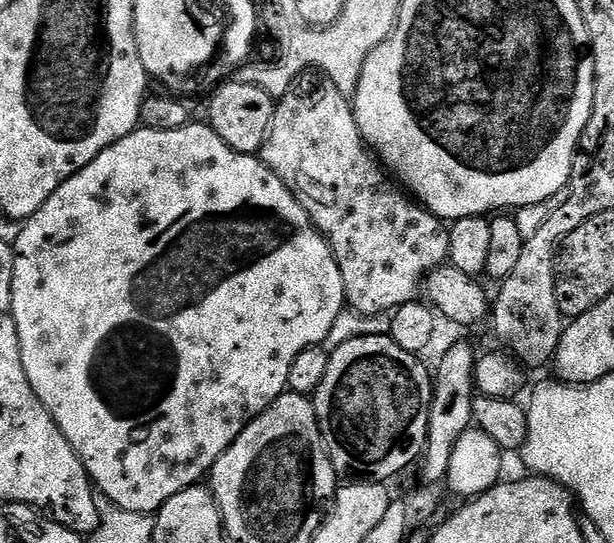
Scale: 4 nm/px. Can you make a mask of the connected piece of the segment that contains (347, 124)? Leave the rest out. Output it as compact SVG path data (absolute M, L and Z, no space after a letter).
M302 76L280 97L259 156L267 168L289 188L291 195L295 195L303 211L307 211L313 220L313 226L324 235L325 242L335 255L335 263L339 263L345 300L352 312L375 315L410 304L416 298L413 297L416 293L418 296L425 274L446 264L449 256L446 222L430 213L412 196L406 195L390 180L386 170L378 164L361 138L350 98L345 97L327 76Z

